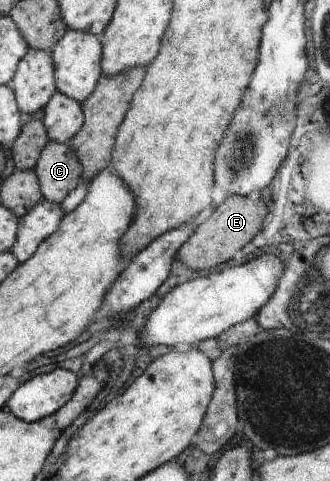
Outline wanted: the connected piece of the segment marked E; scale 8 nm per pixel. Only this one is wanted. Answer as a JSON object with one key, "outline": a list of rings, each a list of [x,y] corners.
{"outline":[[[229,196],[203,224],[196,226],[190,238],[179,248],[175,259],[193,271],[211,270],[234,258],[237,251],[256,238],[261,233],[267,214],[264,197]]]}

